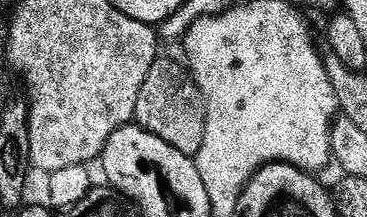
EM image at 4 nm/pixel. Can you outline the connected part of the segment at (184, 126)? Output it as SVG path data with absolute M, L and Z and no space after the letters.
M166 58L156 60L145 78L145 86L141 86L141 94L137 94L135 120L140 128L169 142L177 150L194 154L198 152L205 134L207 108L203 105L203 93L194 76L180 64Z

